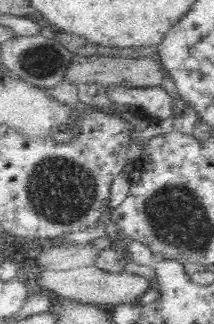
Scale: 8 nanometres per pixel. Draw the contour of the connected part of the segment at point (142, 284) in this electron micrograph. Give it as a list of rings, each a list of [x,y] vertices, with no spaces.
[[[97,266],[70,269],[70,271],[44,269],[37,281],[44,293],[57,294],[63,299],[79,302],[80,304],[102,304],[108,308],[119,304],[135,305],[146,291],[156,287],[156,283],[152,279],[146,279],[146,277],[140,277],[140,275],[132,275],[127,271],[107,273]]]

